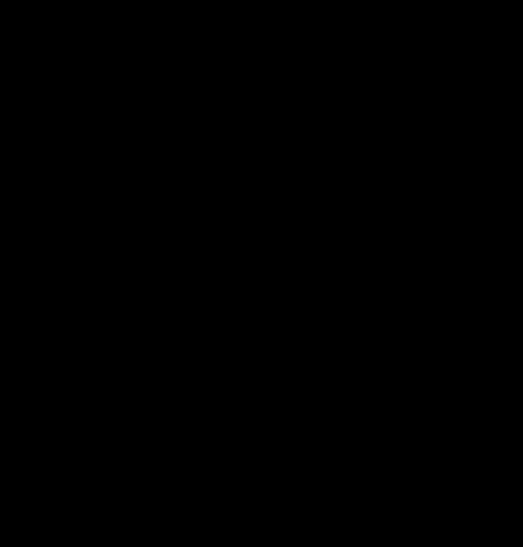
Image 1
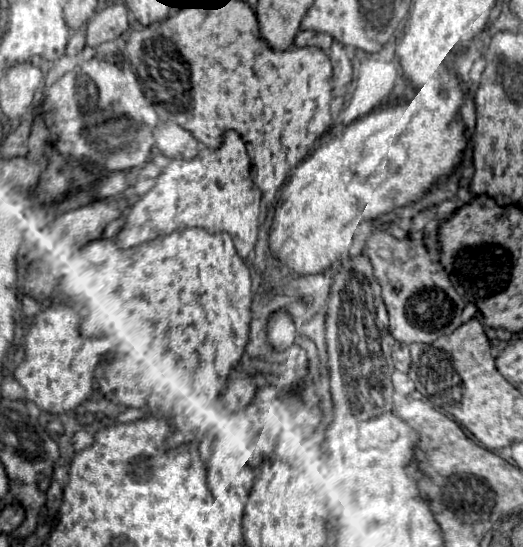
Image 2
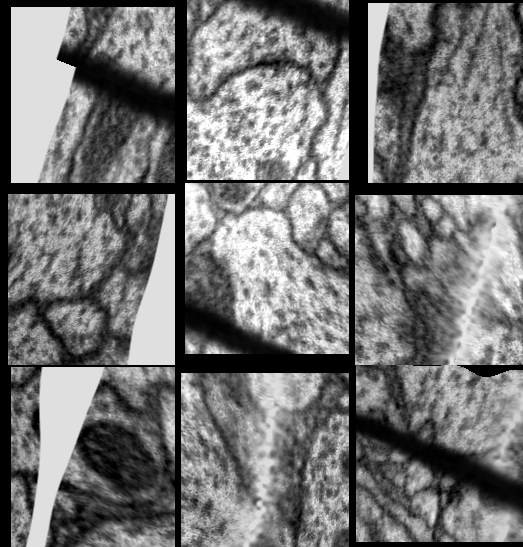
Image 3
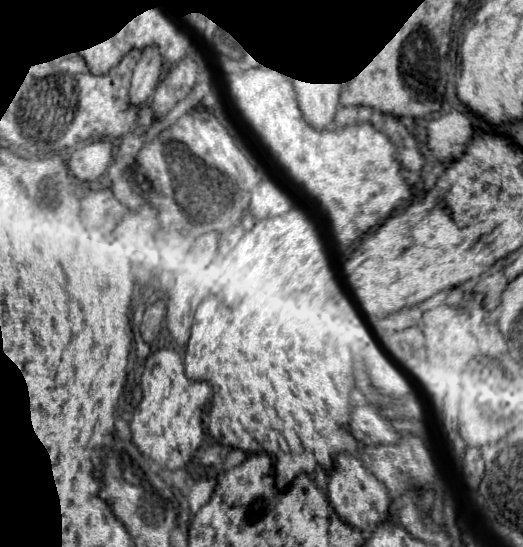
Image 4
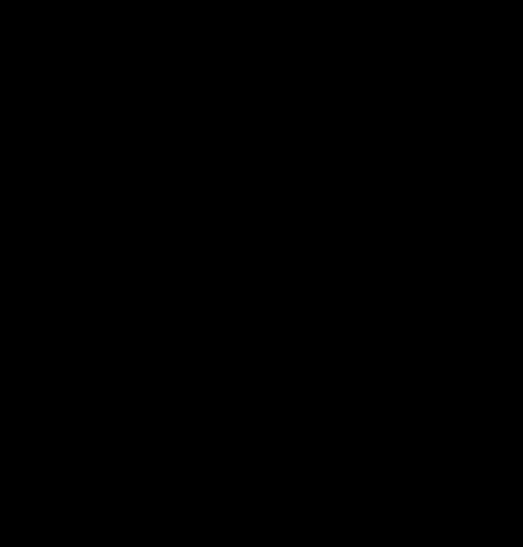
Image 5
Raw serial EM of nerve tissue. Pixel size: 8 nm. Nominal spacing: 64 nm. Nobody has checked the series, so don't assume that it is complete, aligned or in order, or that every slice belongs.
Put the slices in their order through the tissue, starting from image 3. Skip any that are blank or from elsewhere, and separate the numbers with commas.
3, 4, 2

